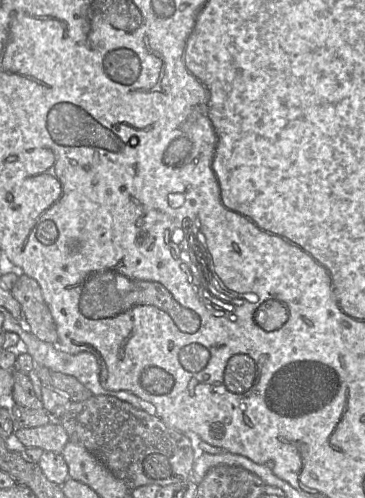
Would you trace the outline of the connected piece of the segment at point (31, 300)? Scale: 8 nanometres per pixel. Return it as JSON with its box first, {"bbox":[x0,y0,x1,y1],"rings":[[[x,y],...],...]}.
{"bbox":[10,274,56,343],"rings":[[[22,274],[10,292],[21,305],[22,316],[28,324],[29,332],[43,342],[56,343],[56,325],[39,284]]]}

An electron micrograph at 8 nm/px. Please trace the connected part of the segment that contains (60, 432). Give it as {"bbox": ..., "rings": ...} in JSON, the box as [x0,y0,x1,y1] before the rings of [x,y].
{"bbox":[14,421,69,454],"rings":[[[52,421],[44,426],[17,429],[14,434],[26,448],[36,447],[60,454],[69,441],[65,429],[58,421]]]}

